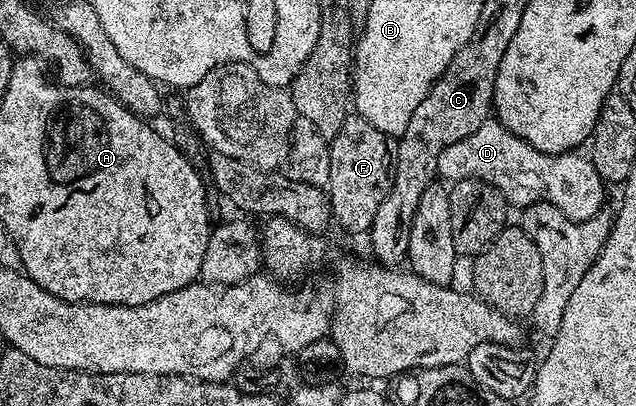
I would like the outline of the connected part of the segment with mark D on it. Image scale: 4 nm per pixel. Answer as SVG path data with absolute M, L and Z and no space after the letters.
M490 120L484 122L471 136L463 136L463 140L455 140L455 144L447 144L443 152L439 152L437 173L446 183L462 182L474 178L493 186L505 198L506 203L517 205L517 208L533 206L537 202L549 202L559 208L572 222L585 222L589 218L602 213L605 202L606 183L599 176L592 161L584 153L570 152L568 154L548 154L531 148L519 136L515 136L501 122Z

